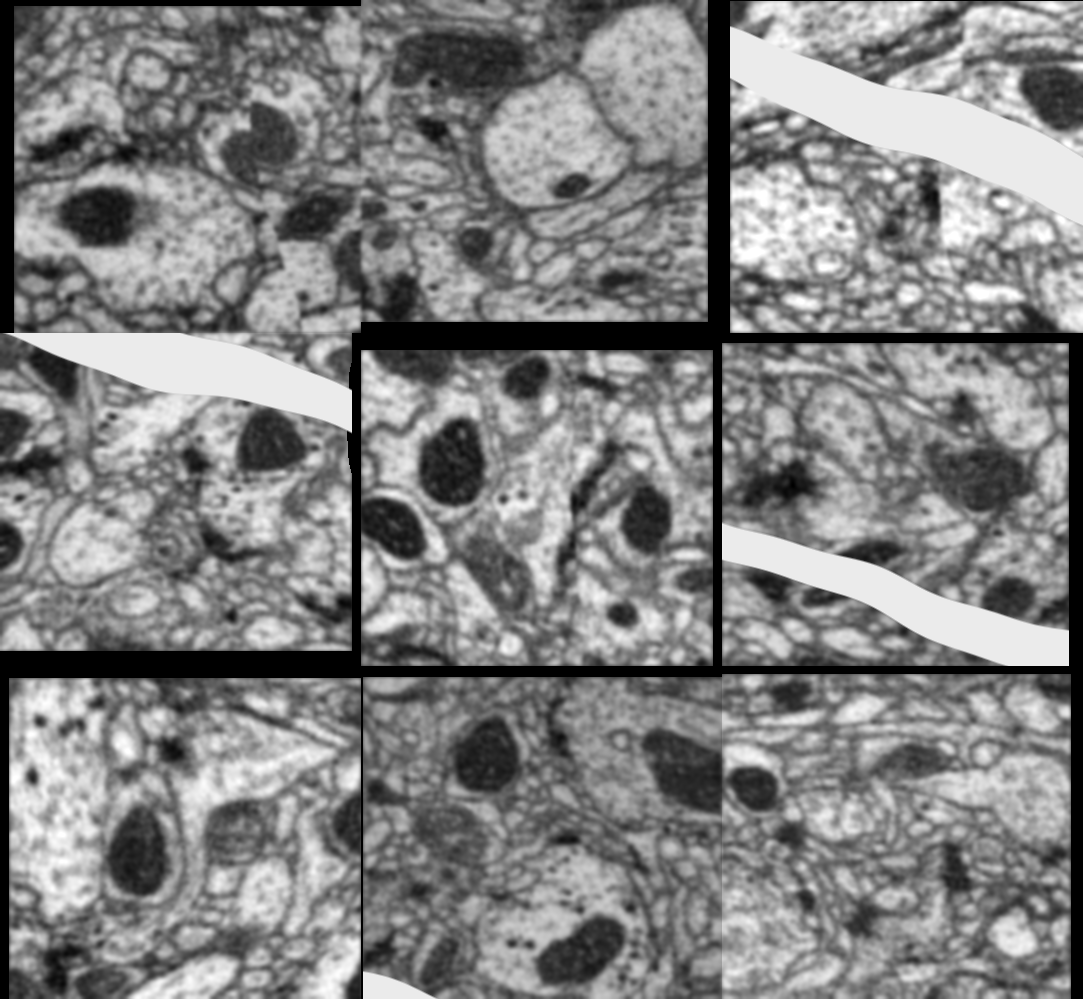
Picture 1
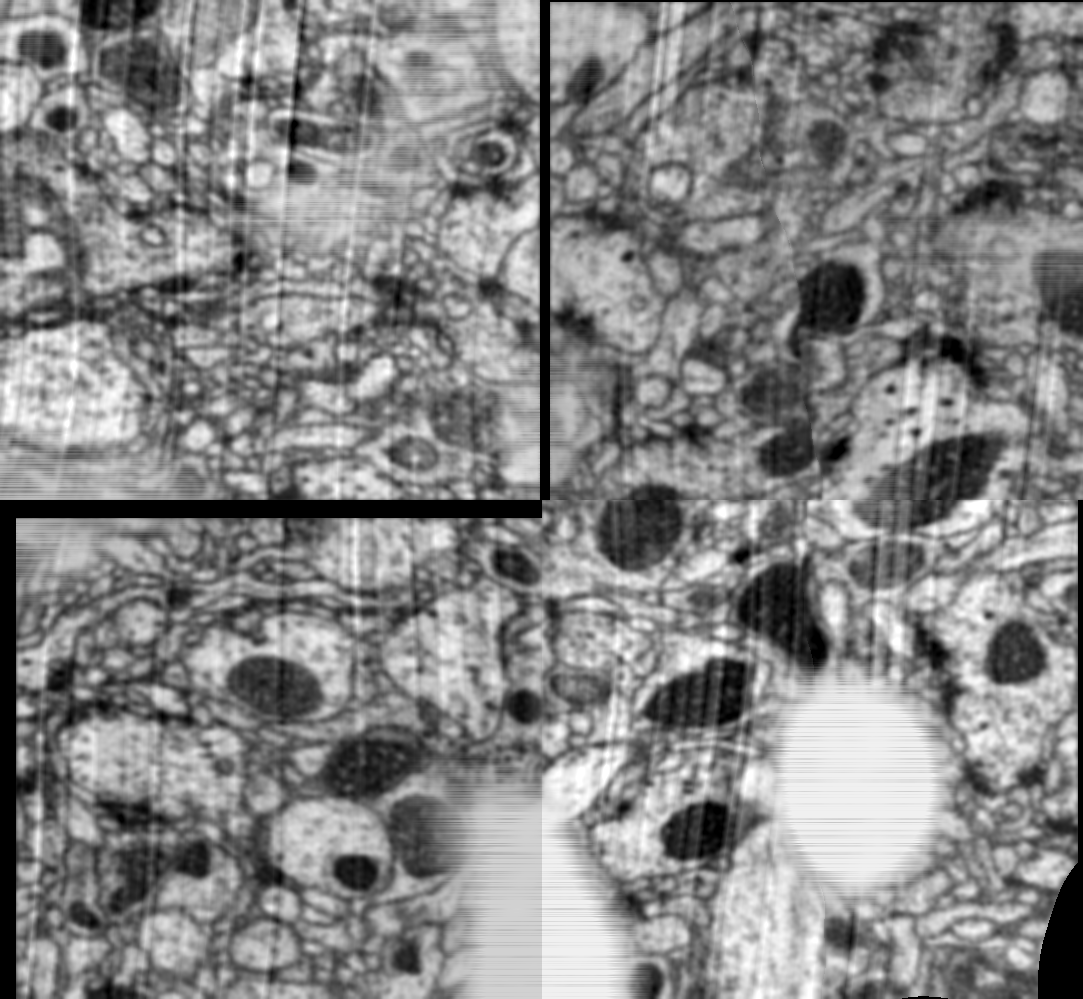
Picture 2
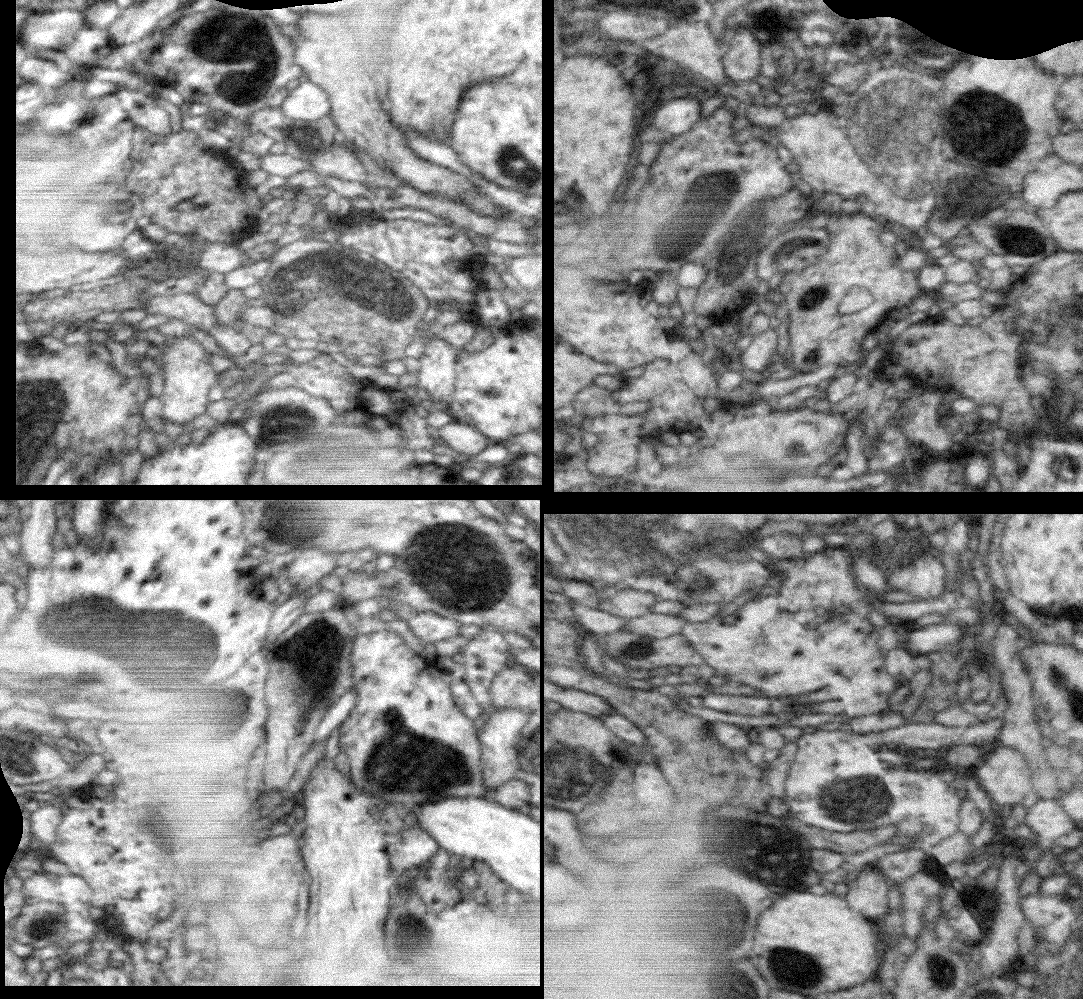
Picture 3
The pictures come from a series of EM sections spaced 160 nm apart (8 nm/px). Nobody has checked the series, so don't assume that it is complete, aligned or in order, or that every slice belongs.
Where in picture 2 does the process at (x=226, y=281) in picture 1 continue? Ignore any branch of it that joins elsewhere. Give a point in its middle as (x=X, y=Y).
(x=265, y=794)

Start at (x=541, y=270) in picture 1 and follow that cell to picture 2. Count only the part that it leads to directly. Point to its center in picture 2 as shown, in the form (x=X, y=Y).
(x=581, y=184)

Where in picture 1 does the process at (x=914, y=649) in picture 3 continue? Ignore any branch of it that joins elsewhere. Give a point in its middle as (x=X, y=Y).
(x=977, y=292)

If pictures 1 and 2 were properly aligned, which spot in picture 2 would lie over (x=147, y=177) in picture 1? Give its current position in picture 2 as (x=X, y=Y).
(x=132, y=715)

